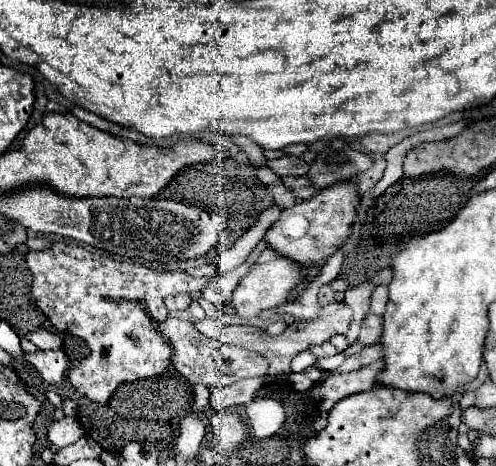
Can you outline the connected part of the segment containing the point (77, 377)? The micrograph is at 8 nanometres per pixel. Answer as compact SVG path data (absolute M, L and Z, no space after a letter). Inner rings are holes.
M56 241L44 251L28 251L26 261L34 275L34 307L38 307L56 329L64 329L62 333L70 333L90 347L90 357L68 369L68 381L78 393L98 403L108 401L120 383L154 377L170 365L172 351L168 343L156 335L152 319L164 321L168 317L164 297L202 291L210 281L208 277L192 277L184 271L160 273L134 263L114 261L64 241ZM120 301L138 301L152 319L148 319L136 303Z

